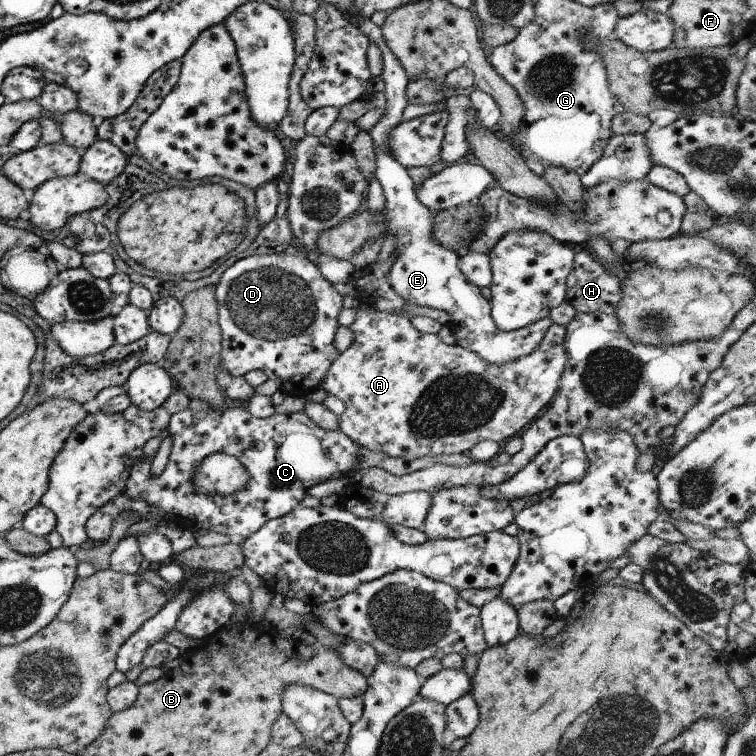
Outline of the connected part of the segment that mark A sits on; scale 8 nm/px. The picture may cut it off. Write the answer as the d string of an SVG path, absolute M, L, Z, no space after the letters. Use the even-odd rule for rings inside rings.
M360 305L355 310L354 322L348 327L353 334L353 342L331 362L321 386L329 395L335 396L344 405L344 412L338 417L338 431L347 436L353 443L362 445L369 451L383 452L383 455L389 457L402 457L403 459L414 460L428 455L467 454L480 441L498 443L503 442L505 438L515 437L526 429L531 420L541 412L541 408L549 405L549 401L553 394L555 394L561 374L565 369L566 357L563 338L568 330L566 326L558 326L552 323L551 327L545 332L543 339L539 342L537 349L528 356L520 357L514 362L489 365L487 362L480 360L479 356L467 351L465 348L458 345L446 346L435 334L418 332L407 318L385 313L384 311L375 311L373 308L365 311Z

